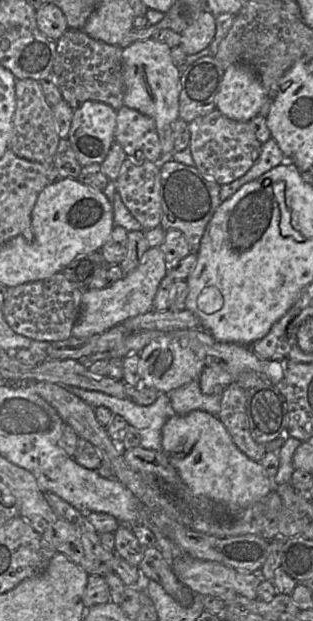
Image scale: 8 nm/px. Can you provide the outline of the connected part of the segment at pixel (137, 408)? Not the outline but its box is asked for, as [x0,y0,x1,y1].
[65,386,175,450]

